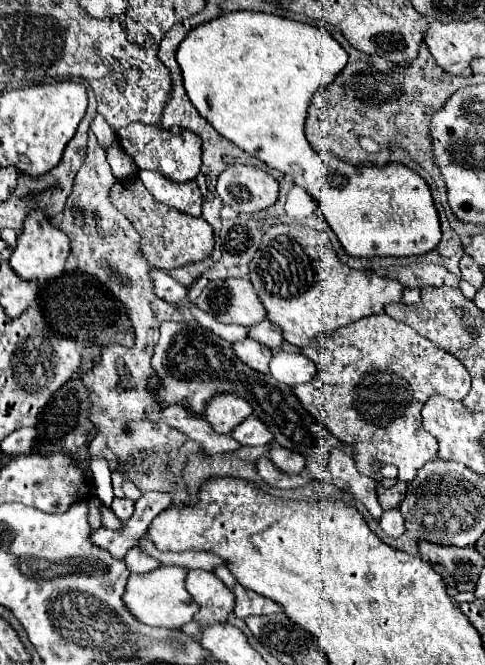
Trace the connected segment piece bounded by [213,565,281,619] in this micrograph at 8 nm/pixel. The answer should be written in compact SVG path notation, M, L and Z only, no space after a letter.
M221 565L221 567L215 567L213 569L213 573L235 593L235 597L237 597L237 607L235 607L235 617L239 617L239 619L247 619L247 617L251 617L251 615L273 615L273 613L277 613L277 611L281 611L279 609L279 605L275 605L275 603L271 603L271 599L267 599L267 597L259 597L257 593L249 593L247 589L243 589L241 585L239 585L239 581L235 581L233 579L233 575L231 575L231 571L225 567L225 565Z

